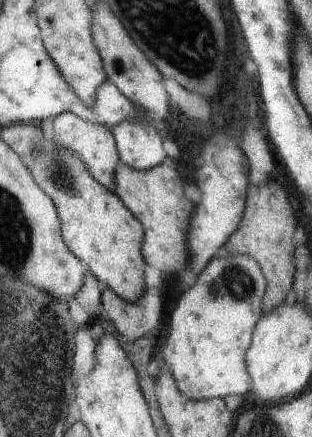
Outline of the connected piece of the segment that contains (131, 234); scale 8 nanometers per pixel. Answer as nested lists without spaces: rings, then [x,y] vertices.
[[[42,140],[38,144],[38,147],[32,153],[32,156],[33,156],[33,162],[31,162],[31,164],[29,164],[29,158],[27,159],[27,162],[28,162],[27,167],[28,167],[29,173],[31,174],[31,177],[34,178],[34,182],[37,184],[37,186],[39,186],[41,190],[43,190],[43,192],[47,194],[48,198],[51,198],[51,201],[53,202],[53,205],[55,206],[56,212],[58,213],[58,216],[59,216],[62,238],[63,238],[63,241],[65,242],[65,245],[68,247],[68,250],[90,270],[90,272],[97,278],[97,281],[101,284],[101,286],[106,286],[108,289],[113,290],[113,292],[115,292],[115,294],[117,294],[122,300],[125,300],[131,303],[138,302],[139,298],[142,297],[142,295],[144,294],[144,291],[147,288],[145,280],[144,280],[144,276],[143,276],[143,272],[144,272],[143,264],[145,260],[144,260],[144,257],[142,256],[142,251],[141,251],[141,242],[143,241],[143,238],[144,238],[144,232],[143,232],[144,229],[143,229],[143,226],[139,224],[139,220],[137,220],[137,218],[135,218],[135,216],[133,216],[133,214],[123,205],[123,202],[114,194],[113,191],[109,191],[108,189],[105,189],[99,182],[97,182],[97,180],[95,180],[95,178],[93,178],[93,176],[87,171],[87,168],[84,166],[84,163],[80,161],[80,159],[76,157],[76,155],[72,153],[71,150],[60,148],[60,146],[56,145],[53,142],[53,140]]]

